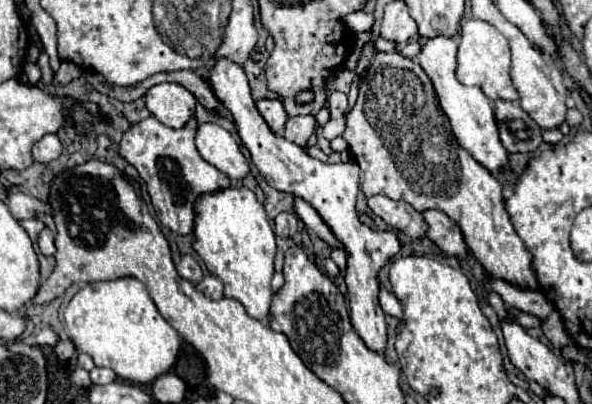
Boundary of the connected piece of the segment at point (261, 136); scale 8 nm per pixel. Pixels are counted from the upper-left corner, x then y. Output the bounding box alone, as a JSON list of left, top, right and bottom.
[208,60,402,354]

